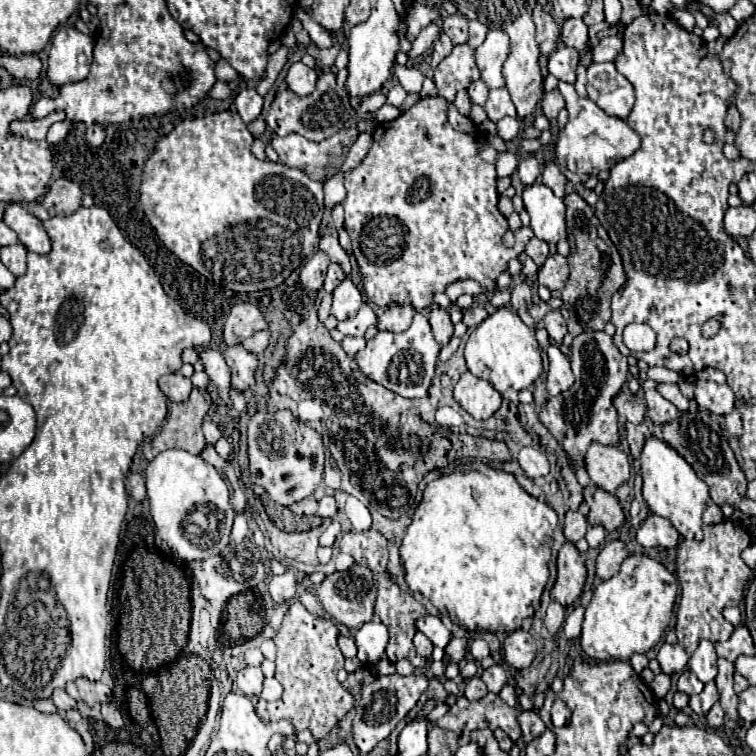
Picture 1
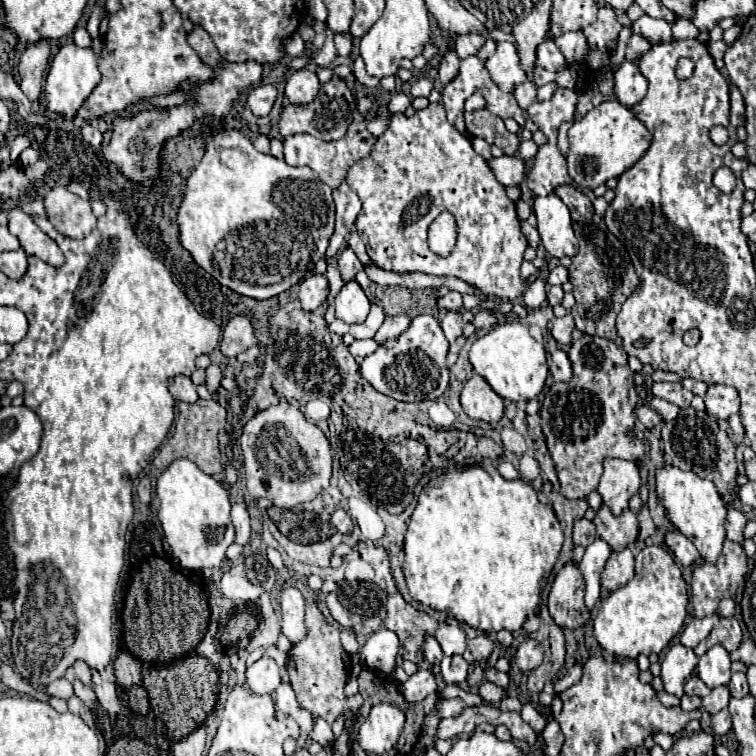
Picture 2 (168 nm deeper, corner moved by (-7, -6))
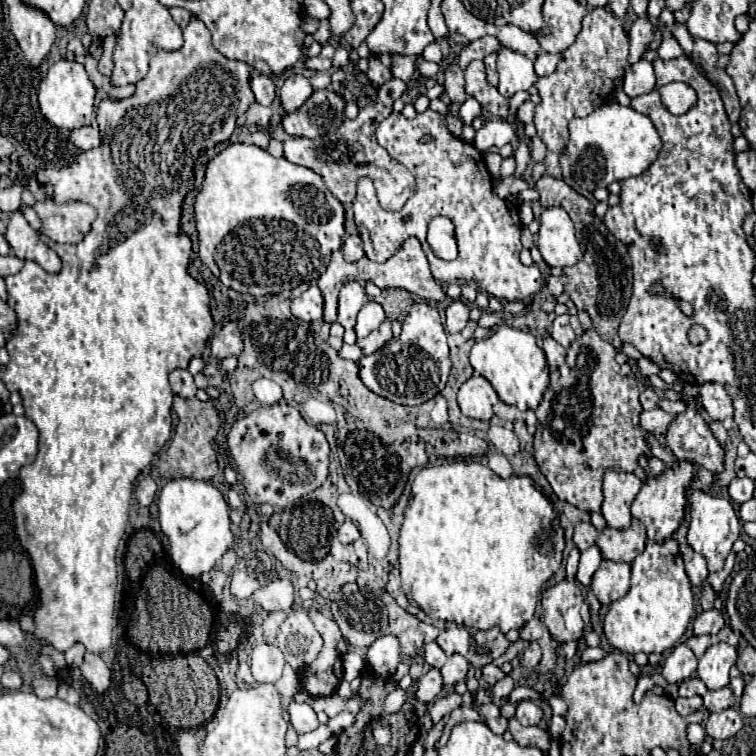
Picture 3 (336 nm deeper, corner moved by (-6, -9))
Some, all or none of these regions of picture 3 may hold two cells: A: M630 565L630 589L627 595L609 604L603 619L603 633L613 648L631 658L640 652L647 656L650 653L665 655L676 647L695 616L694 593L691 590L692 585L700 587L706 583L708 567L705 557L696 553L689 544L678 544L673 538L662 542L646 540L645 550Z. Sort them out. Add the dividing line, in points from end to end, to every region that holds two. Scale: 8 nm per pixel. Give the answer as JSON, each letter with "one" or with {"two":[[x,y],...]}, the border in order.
{"A":{"two":[[678,544],[678,551],[683,561],[684,571],[692,584]]}}

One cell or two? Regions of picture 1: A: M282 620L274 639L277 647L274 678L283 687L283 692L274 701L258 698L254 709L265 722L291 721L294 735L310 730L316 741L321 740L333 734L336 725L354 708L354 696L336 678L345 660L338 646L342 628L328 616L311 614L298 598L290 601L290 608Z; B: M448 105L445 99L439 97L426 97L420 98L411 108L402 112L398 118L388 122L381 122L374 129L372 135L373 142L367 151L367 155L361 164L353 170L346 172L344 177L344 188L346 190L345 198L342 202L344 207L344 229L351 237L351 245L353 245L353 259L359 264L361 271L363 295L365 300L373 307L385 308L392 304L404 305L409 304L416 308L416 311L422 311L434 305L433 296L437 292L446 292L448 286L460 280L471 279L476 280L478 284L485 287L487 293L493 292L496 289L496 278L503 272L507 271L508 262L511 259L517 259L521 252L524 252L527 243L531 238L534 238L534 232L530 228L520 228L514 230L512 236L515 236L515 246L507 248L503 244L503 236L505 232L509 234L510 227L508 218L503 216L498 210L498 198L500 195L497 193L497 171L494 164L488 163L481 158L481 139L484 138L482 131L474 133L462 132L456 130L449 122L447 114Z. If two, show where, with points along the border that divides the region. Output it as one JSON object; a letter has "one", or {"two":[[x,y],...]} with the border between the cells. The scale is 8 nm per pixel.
{"A":"one","B":"one"}

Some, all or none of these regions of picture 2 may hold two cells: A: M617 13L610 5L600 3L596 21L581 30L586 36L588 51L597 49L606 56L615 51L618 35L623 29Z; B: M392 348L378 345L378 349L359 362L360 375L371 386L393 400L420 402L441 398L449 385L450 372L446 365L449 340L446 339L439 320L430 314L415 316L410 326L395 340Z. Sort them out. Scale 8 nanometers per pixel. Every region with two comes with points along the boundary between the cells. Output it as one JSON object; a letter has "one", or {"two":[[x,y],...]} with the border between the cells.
{"A":"one","B":"one"}

